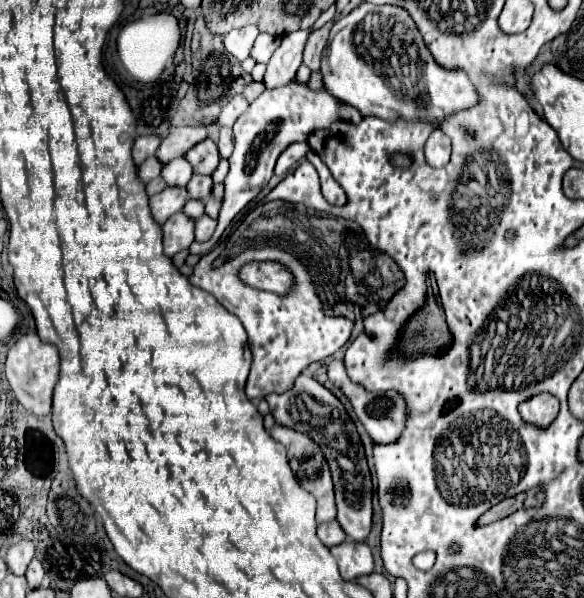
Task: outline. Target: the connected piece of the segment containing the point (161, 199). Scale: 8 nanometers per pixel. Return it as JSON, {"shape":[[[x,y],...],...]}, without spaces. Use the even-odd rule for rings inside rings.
{"shape":[[[177,186],[165,188],[163,192],[159,192],[159,194],[155,194],[155,196],[149,198],[151,214],[153,214],[153,218],[159,224],[163,224],[163,222],[169,220],[169,216],[173,216],[175,212],[183,210],[183,206],[185,206],[187,200],[189,200],[187,188],[177,188]]]}

